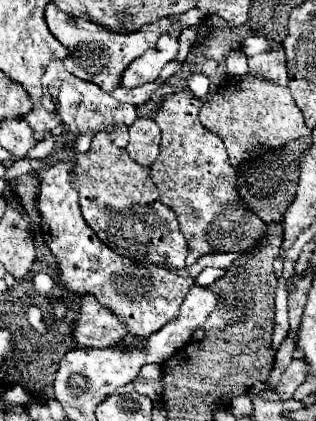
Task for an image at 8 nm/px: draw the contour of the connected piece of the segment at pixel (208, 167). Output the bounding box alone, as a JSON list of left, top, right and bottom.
[148,89,264,265]

